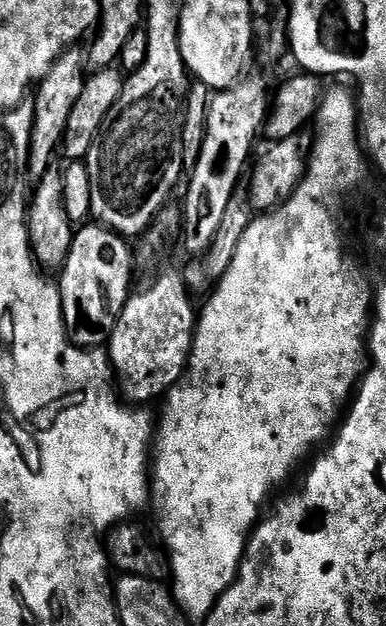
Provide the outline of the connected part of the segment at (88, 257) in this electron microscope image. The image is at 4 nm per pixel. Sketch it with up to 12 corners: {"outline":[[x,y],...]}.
{"outline":[[74,234],[58,287],[69,341],[97,349],[133,289],[128,242]]}

